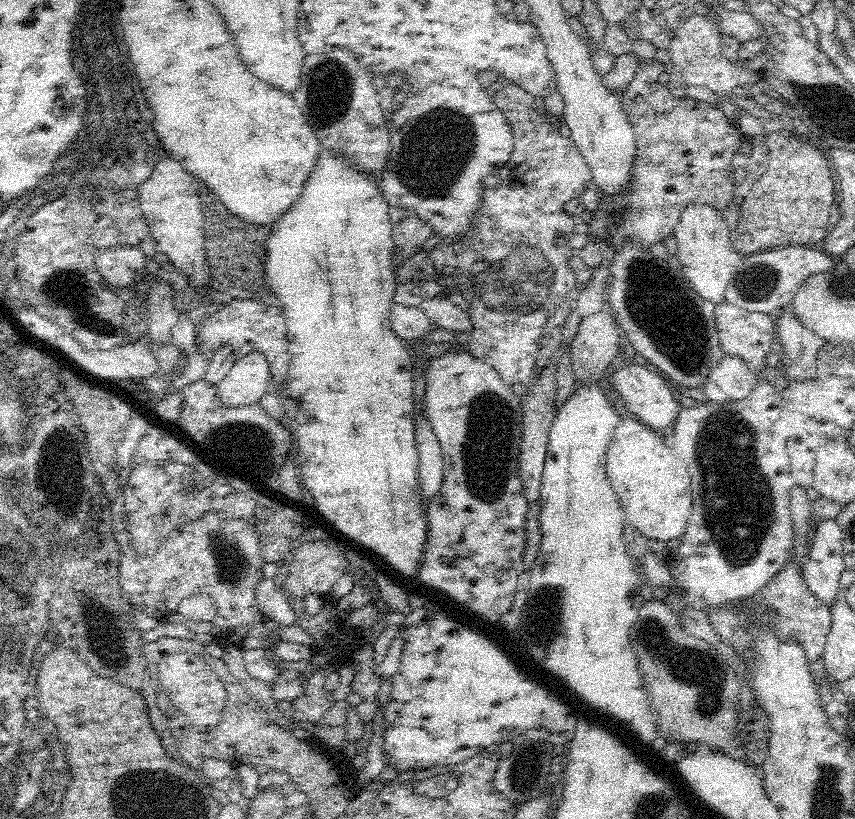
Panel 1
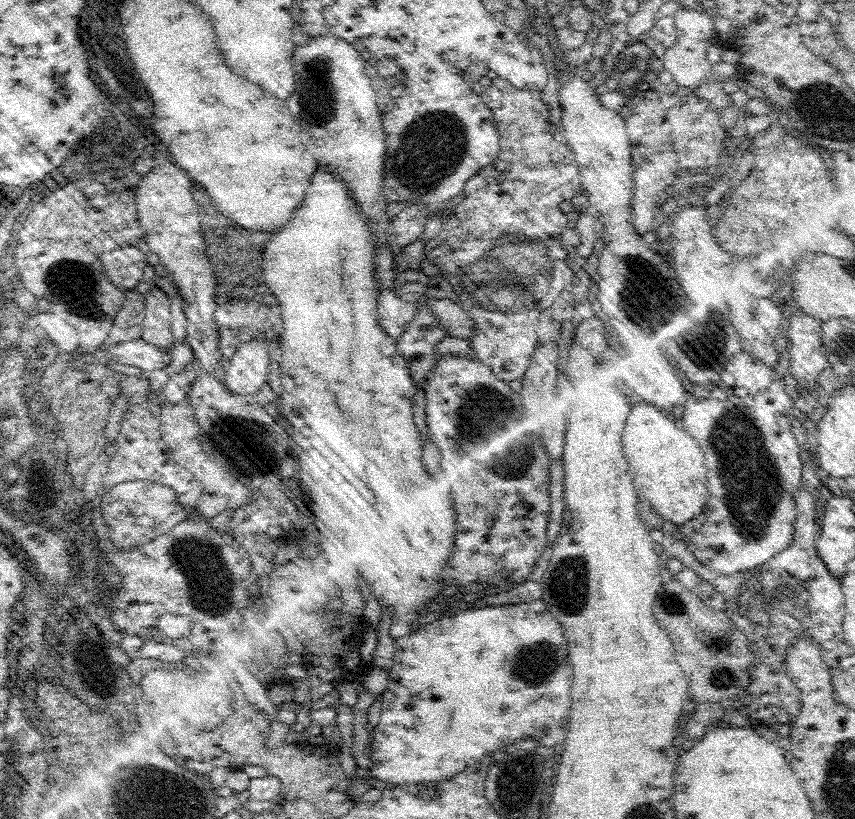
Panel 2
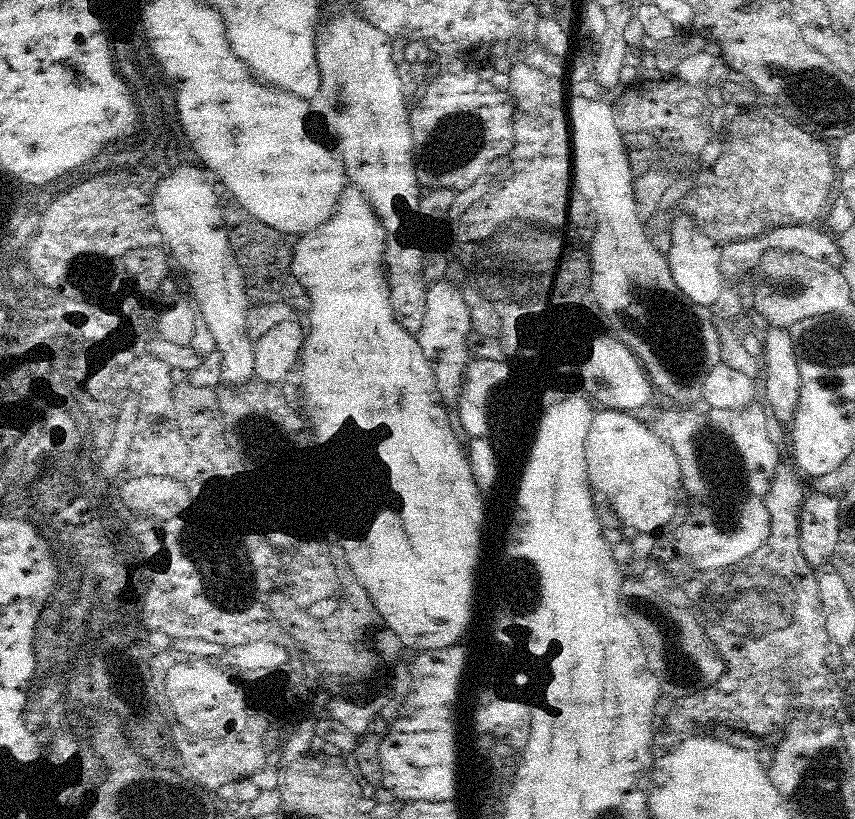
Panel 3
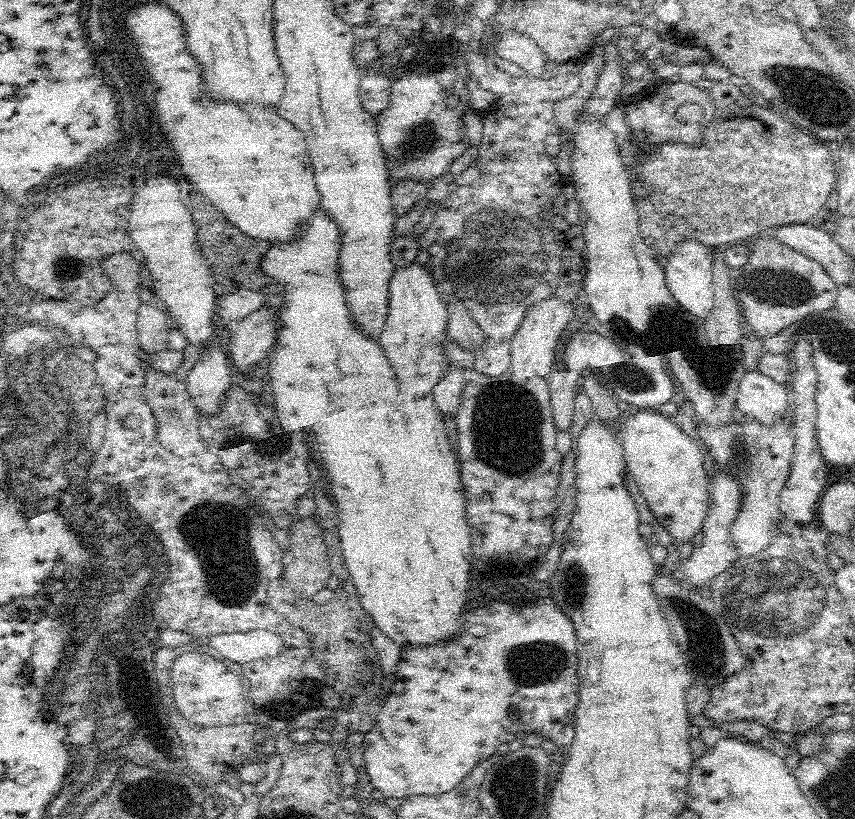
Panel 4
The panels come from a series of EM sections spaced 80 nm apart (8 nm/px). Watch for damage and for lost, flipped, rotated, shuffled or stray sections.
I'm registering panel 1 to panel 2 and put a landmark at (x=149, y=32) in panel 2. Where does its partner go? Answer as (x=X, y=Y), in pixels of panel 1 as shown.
(x=151, y=34)

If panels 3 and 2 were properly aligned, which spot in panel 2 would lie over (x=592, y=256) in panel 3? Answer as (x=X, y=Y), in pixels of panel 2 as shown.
(x=594, y=265)

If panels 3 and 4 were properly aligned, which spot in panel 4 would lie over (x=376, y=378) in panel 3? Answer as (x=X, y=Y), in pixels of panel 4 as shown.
(x=344, y=379)

